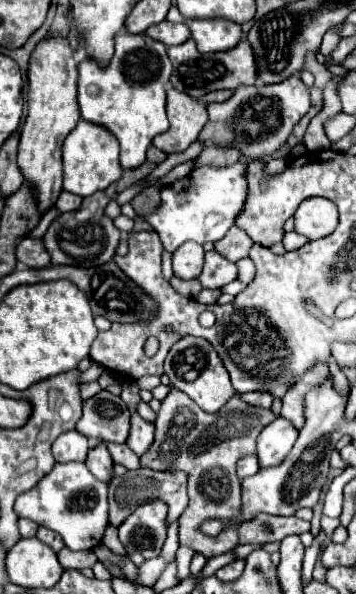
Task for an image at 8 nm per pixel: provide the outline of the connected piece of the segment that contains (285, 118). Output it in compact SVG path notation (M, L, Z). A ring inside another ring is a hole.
M291 76L285 82L273 86L239 86L227 102L207 104L209 120L199 134L203 146L223 146L237 148L241 156L249 160L259 160L275 154L293 132L293 126L309 110L309 88L299 76Z

